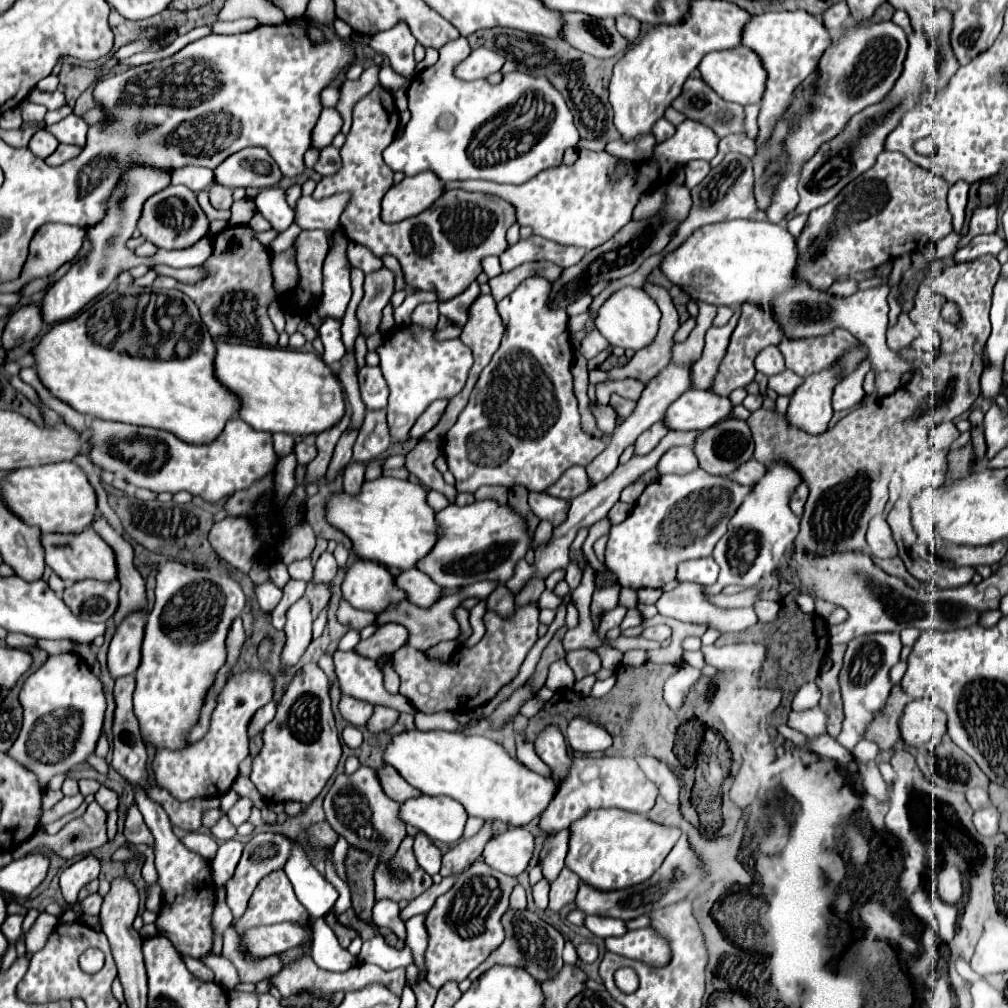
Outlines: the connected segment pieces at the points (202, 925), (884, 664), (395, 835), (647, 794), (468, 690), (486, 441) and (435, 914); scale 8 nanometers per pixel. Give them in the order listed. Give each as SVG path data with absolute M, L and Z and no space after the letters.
M134 787L134 797L136 797L136 805L138 805L148 829L156 837L154 863L156 863L156 871L158 871L158 885L164 891L164 907L158 915L156 927L166 933L166 937L172 941L172 945L182 955L192 955L192 957L200 959L202 955L210 953L210 949L212 949L210 915L214 909L214 903L212 903L214 883L212 883L212 875L208 871L208 861L202 855L184 847L184 843L172 833L172 825L170 825L170 819L166 815L164 807L160 807L160 803L152 801L142 787Z
M898 633L862 635L852 639L852 643L848 643L848 649L844 655L844 667L840 671L840 687L842 687L846 719L842 725L842 733L836 737L836 741L842 743L848 751L854 749L854 745L864 739L874 717L886 707L886 701L894 687L890 679L890 669L900 661L900 649L902 649L902 643Z
M362 765L352 775L336 775L330 791L324 797L324 811L326 821L338 835L344 835L348 843L358 849L380 855L380 861L390 861L400 841L406 837L406 823L400 819L400 803L388 799L376 769L370 765Z
M574 757L574 765L566 781L560 785L548 809L540 815L540 827L548 833L570 827L594 809L624 809L634 813L648 813L658 799L658 785L644 777L634 759L626 757Z
M528 605L528 607L516 609L514 617L508 621L488 611L484 615L486 635L482 637L482 641L470 649L458 647L448 663L430 661L418 649L400 647L396 653L392 653L392 667L402 681L400 693L422 713L456 711L456 709L464 711L464 707L472 709L490 701L500 687L504 687L516 677L530 647L538 641L538 635L536 635L540 625L538 611L540 609L536 605Z
M530 277L498 303L498 313L506 329L502 343L492 361L480 373L468 405L444 439L444 455L448 469L456 477L456 491L474 493L482 485L526 485L530 491L546 491L564 475L564 471L574 465L586 467L606 449L602 439L588 435L582 429L578 403L572 391L570 363L574 349L570 345L568 313L546 307L548 291L550 281Z
M474 863L458 877L458 883L448 893L436 899L426 915L428 949L424 953L426 981L432 987L438 989L446 981L464 981L504 941L500 917L508 909L508 897L514 885L516 879L508 879L508 875L486 863Z

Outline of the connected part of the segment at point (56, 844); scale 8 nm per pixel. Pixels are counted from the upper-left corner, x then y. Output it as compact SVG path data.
M94 801L88 805L86 813L74 821L70 821L60 833L48 835L44 831L36 831L28 841L20 843L12 857L20 859L30 851L46 849L52 853L58 853L66 859L72 859L76 855L84 855L88 851L94 851L108 843L106 837L106 811Z

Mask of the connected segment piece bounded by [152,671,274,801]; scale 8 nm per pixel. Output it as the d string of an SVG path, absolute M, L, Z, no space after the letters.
M266 671L232 675L212 713L212 727L208 735L184 751L156 751L152 769L158 787L172 791L172 795L178 795L180 801L226 793L238 775L240 763L248 757L248 723L252 715L272 699L272 683L274 677Z

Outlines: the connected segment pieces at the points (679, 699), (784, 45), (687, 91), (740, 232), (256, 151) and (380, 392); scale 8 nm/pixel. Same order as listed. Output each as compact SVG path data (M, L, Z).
M682 665L676 675L672 675L664 685L664 701L672 711L680 711L686 703L686 697L690 689L696 685L696 681L702 677L702 673L690 665Z
M780 11L780 13L764 13L752 17L752 21L748 21L748 27L744 27L744 45L760 55L768 71L766 93L758 115L760 133L756 141L760 141L770 137L774 121L784 111L796 85L800 85L818 67L820 57L832 45L832 35L824 27L822 19L810 15L808 11Z
M690 77L672 107L694 121L708 125L720 139L732 133L746 133L744 107L722 101L702 79Z
M728 221L700 227L684 245L664 257L660 269L690 297L704 303L728 307L752 303L766 309L780 325L786 339L824 337L838 327L850 331L870 353L878 373L878 397L892 395L900 385L900 375L922 365L922 361L898 363L898 353L886 347L890 287L864 289L850 297L836 297L828 291L814 289L798 275L796 239L782 225L770 221Z
M248 147L232 157L228 157L220 167L216 167L216 183L236 189L236 187L276 187L282 181L282 171L264 147Z
M364 365L358 371L358 381L366 409L382 409L388 405L388 383L384 381L380 367Z

